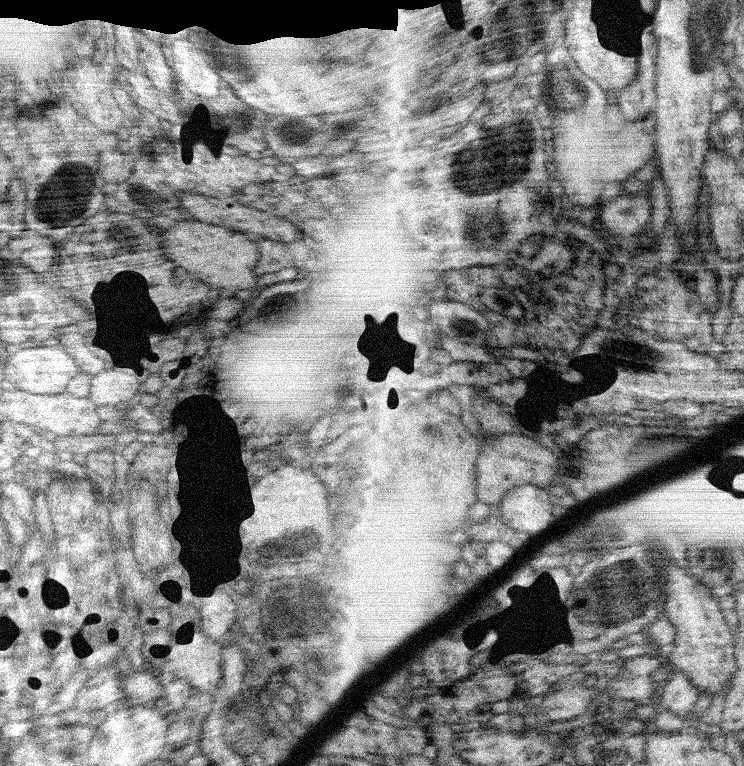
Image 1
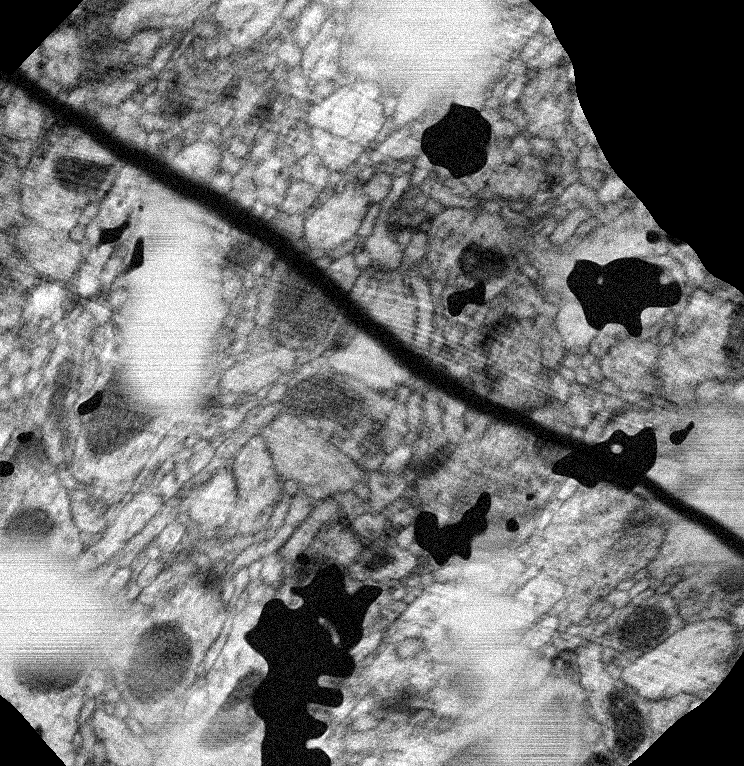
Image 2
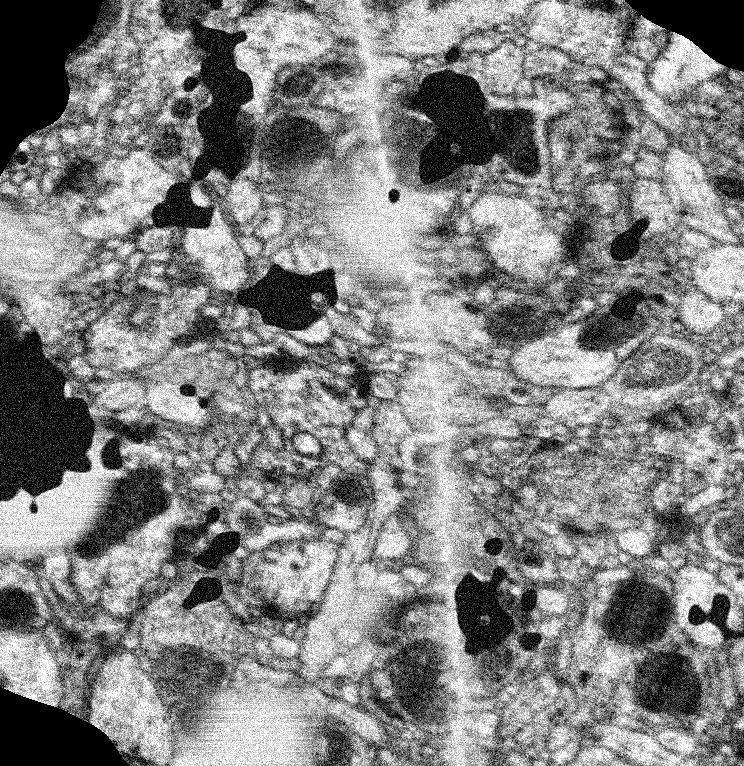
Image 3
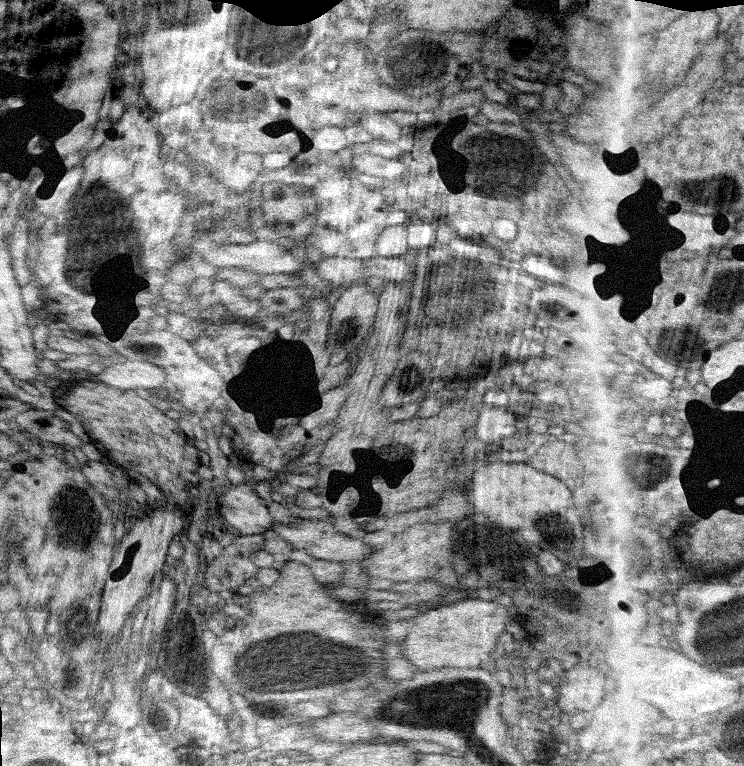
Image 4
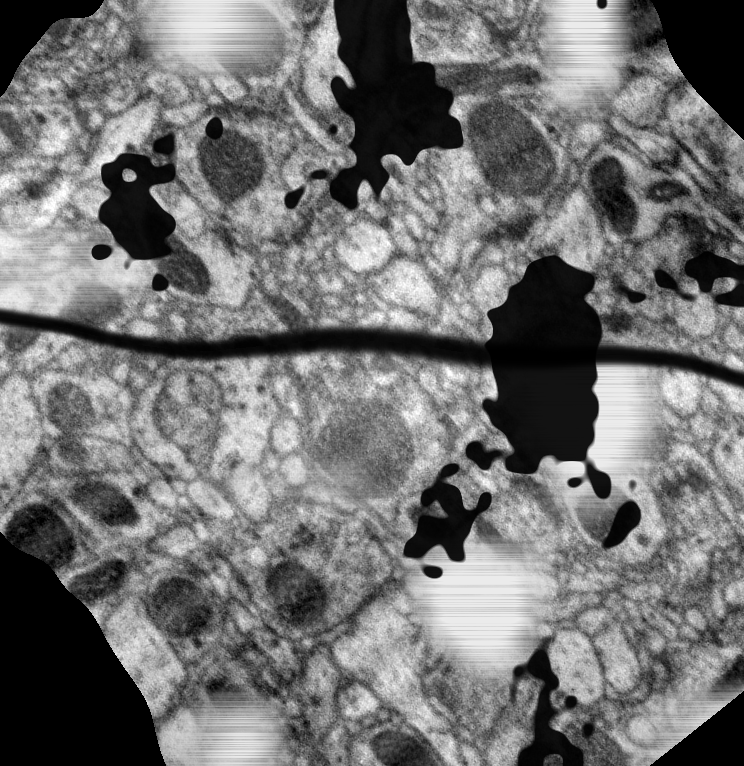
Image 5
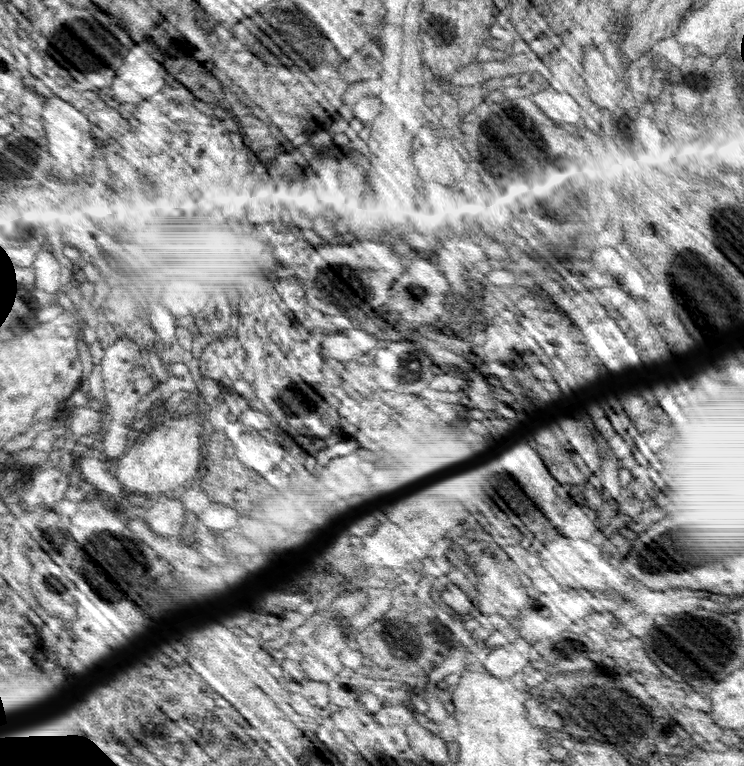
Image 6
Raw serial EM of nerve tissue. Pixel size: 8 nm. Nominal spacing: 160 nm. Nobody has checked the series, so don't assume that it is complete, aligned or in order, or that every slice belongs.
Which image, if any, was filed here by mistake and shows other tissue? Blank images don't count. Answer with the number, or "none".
none

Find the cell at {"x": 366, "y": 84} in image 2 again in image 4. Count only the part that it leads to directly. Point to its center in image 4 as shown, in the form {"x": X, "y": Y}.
{"x": 667, "y": 681}

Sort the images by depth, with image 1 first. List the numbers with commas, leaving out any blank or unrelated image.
1, 2, 5, 4, 3, 6

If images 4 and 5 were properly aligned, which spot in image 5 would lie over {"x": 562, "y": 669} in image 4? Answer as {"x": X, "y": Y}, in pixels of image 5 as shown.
{"x": 669, "y": 317}

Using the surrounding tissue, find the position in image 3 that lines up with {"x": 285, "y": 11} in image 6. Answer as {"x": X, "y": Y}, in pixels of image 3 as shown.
{"x": 178, "y": 701}

